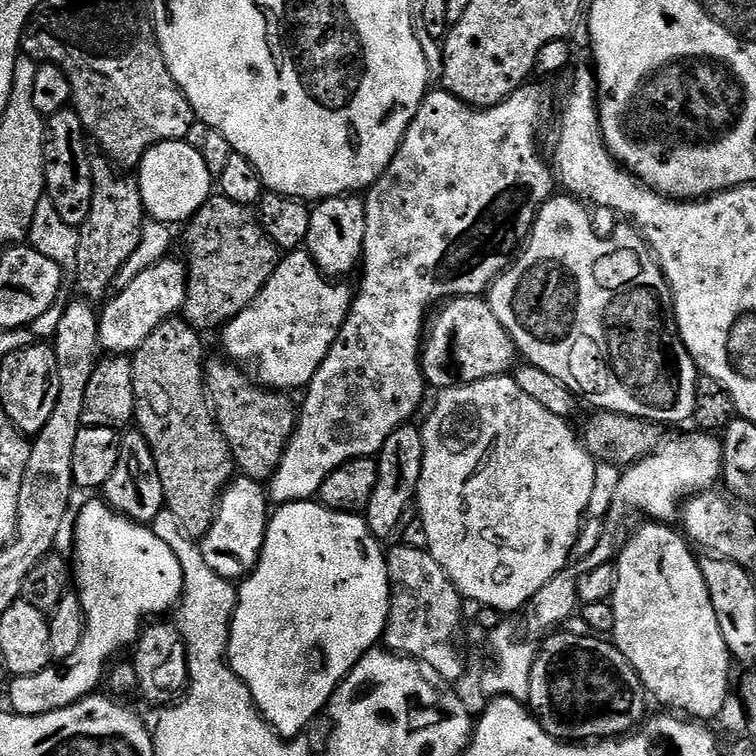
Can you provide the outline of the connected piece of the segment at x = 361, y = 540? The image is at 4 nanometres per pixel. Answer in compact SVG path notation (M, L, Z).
M296 500L293 504L279 505L271 513L266 538L262 546L260 562L250 575L245 576L238 588L238 596L242 601L242 616L244 612L244 672L242 679L250 690L252 701L256 709L264 717L264 721L273 728L278 735L285 738L295 738L305 731L304 727L323 713L328 707L328 699L334 690L343 682L351 668L381 643L384 627L388 621L388 607L390 606L390 586L388 585L388 567L384 561L386 555L381 541L372 535L368 528L368 521L363 515L355 512L335 512L312 500Z

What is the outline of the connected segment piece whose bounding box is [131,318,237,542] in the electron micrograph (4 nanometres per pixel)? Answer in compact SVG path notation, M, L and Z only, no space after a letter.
M173 318L162 322L138 346L131 357L134 370L134 402L136 403L135 427L146 438L150 446L150 454L154 454L154 462L158 470L158 478L162 478L162 494L164 507L180 524L180 530L186 536L199 542L208 532L216 517L216 506L228 483L233 480L237 471L236 461L232 459L232 451L216 425L216 414L208 399L204 383L204 344L200 341L201 333L191 328L182 318Z

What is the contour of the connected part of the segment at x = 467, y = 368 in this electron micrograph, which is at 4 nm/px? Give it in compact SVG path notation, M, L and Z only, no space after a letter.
M457 296L447 301L435 316L436 321L433 324L431 321L420 353L420 369L424 372L424 383L429 389L457 388L459 384L469 384L475 380L507 376L517 367L516 344L502 322L494 318L494 310L487 299Z

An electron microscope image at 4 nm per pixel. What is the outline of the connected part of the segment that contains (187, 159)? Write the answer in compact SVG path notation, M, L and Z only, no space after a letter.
M168 140L150 149L140 162L138 183L145 213L169 226L183 225L191 220L214 192L214 178L210 170L206 170L200 150L182 140Z

